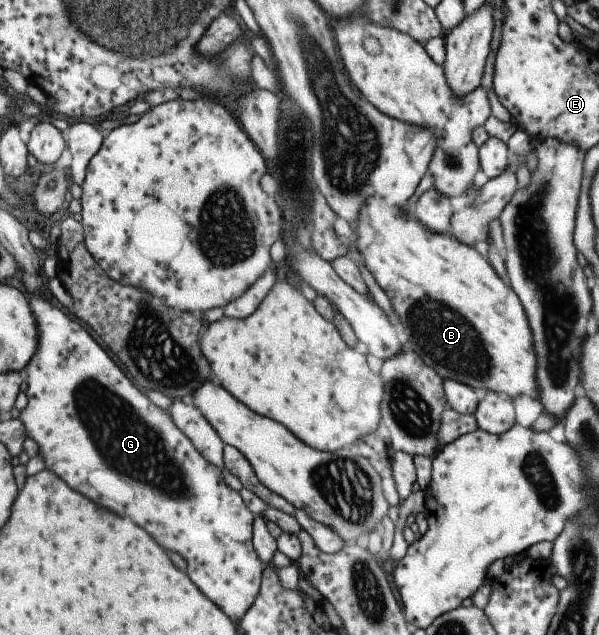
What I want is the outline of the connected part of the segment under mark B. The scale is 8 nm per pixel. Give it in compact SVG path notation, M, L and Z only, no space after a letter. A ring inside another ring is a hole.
M375 195L360 208L354 237L356 249L378 287L388 298L397 320L408 335L407 348L420 358L440 379L452 380L478 393L491 391L506 398L526 395L537 400L536 356L532 334L524 310L516 294L492 270L477 249L456 243L449 234L442 235L400 214L400 205L384 201Z

